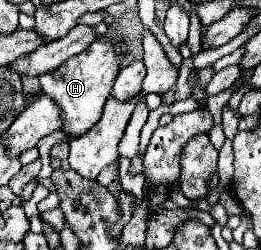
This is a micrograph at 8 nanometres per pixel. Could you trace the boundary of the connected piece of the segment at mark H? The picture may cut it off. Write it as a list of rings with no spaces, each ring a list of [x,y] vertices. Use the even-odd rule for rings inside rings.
[[[98,38],[98,40],[94,40],[94,44],[90,44],[90,48],[86,48],[78,56],[72,56],[70,60],[66,60],[66,64],[62,64],[54,72],[46,72],[38,78],[42,92],[50,100],[54,100],[54,104],[60,108],[60,116],[62,116],[60,132],[64,132],[70,138],[78,138],[100,120],[104,102],[110,96],[112,84],[120,70],[122,54],[126,50],[128,48],[120,40]]]

